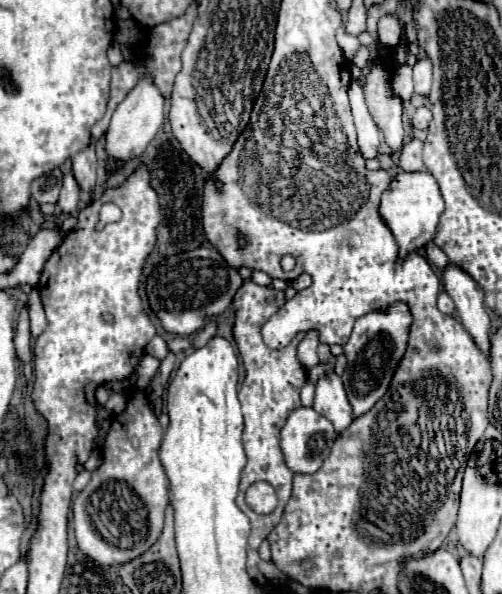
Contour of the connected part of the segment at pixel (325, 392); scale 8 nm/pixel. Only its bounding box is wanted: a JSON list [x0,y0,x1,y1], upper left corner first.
[312,373,354,435]

